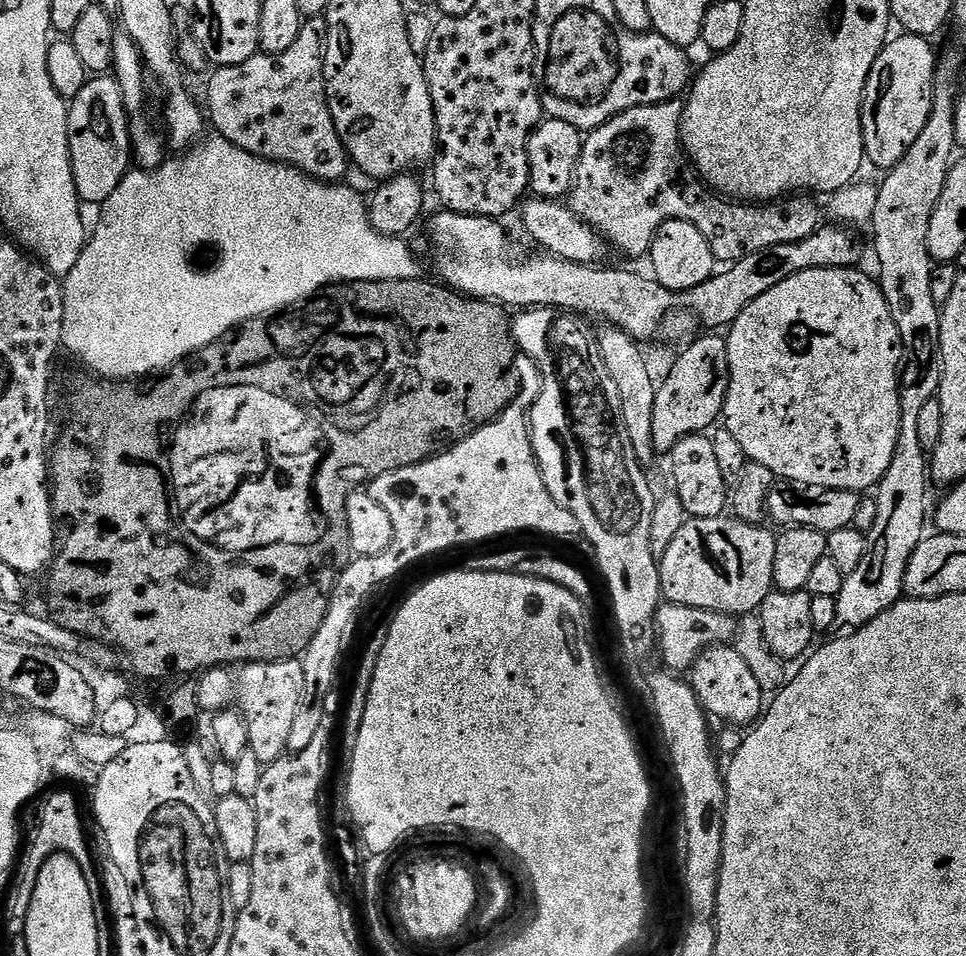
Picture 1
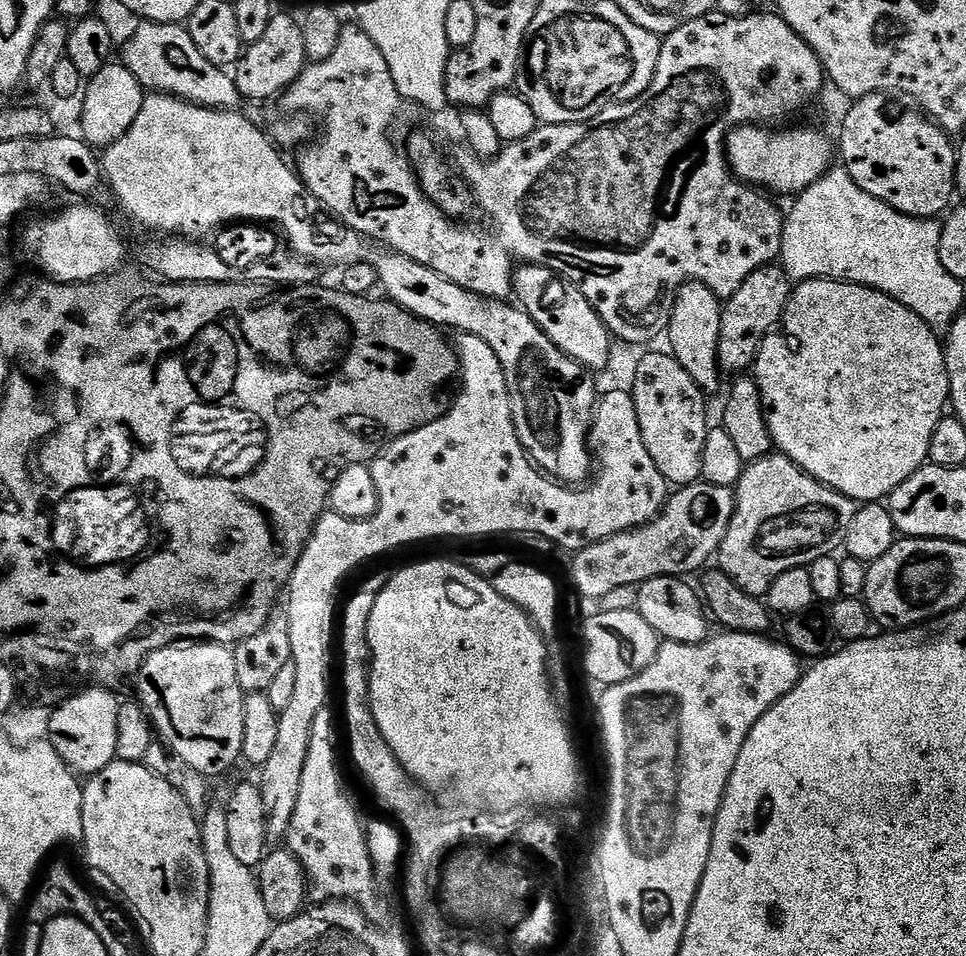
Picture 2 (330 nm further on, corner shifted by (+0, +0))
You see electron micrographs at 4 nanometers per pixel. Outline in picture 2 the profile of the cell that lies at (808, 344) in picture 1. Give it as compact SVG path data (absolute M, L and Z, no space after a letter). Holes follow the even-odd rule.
M802 280L792 289L792 296L784 311L782 329L785 340L765 338L760 344L760 351L756 353L754 361L754 379L758 390L762 394L762 406L766 414L766 422L772 435L772 443L779 455L790 458L806 474L810 474L818 482L830 486L846 498L860 504L870 504L883 501L892 495L894 489L902 486L910 474L929 463L928 451L930 438L934 434L934 426L946 414L950 404L948 391L950 378L946 370L946 358L941 337L936 337L937 329L928 324L914 310L902 306L894 298L882 294L873 288L861 284L847 284L845 280Z

